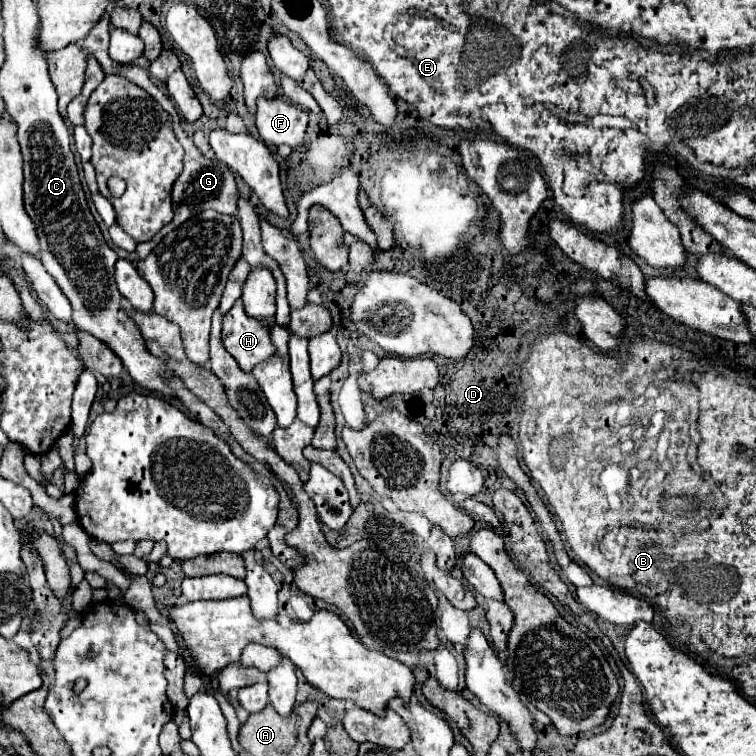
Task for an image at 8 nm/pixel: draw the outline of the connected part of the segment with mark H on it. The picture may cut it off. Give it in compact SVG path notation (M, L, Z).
M241 300L223 316L223 344L245 372L251 372L257 364L275 354L271 326L247 316Z

